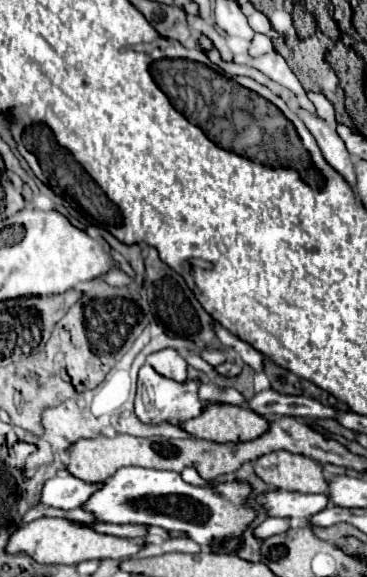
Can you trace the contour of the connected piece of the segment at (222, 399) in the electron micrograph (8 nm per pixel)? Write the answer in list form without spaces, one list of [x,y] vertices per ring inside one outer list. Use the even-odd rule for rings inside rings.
[[[203,383],[199,389],[199,397],[213,405],[245,405],[247,399],[237,389],[221,389],[215,383]]]

